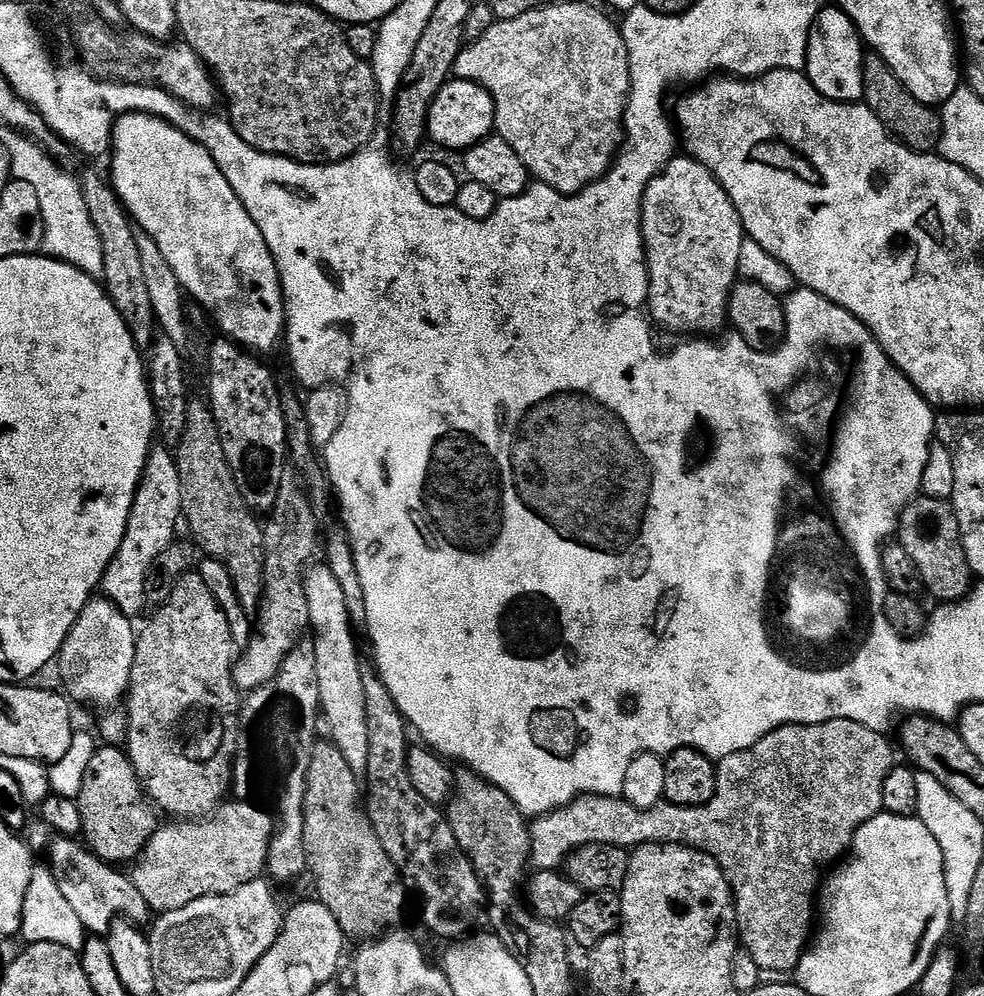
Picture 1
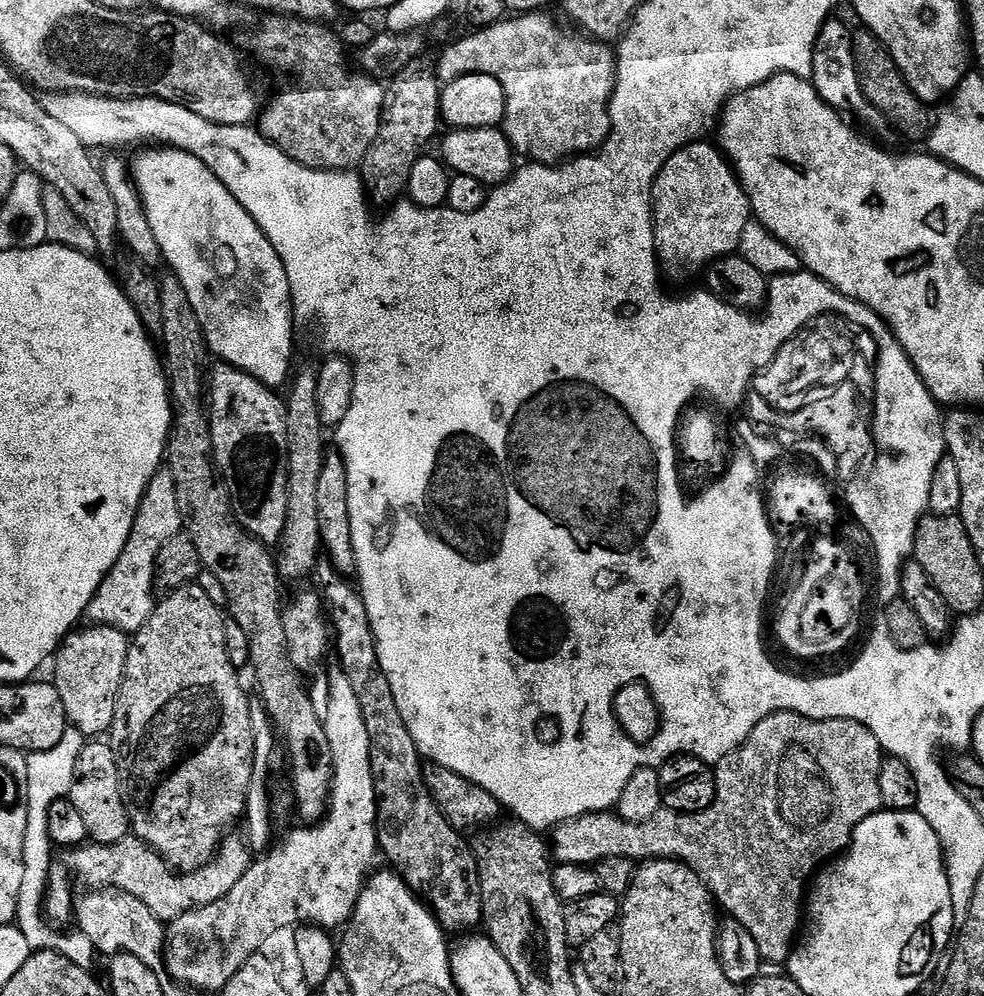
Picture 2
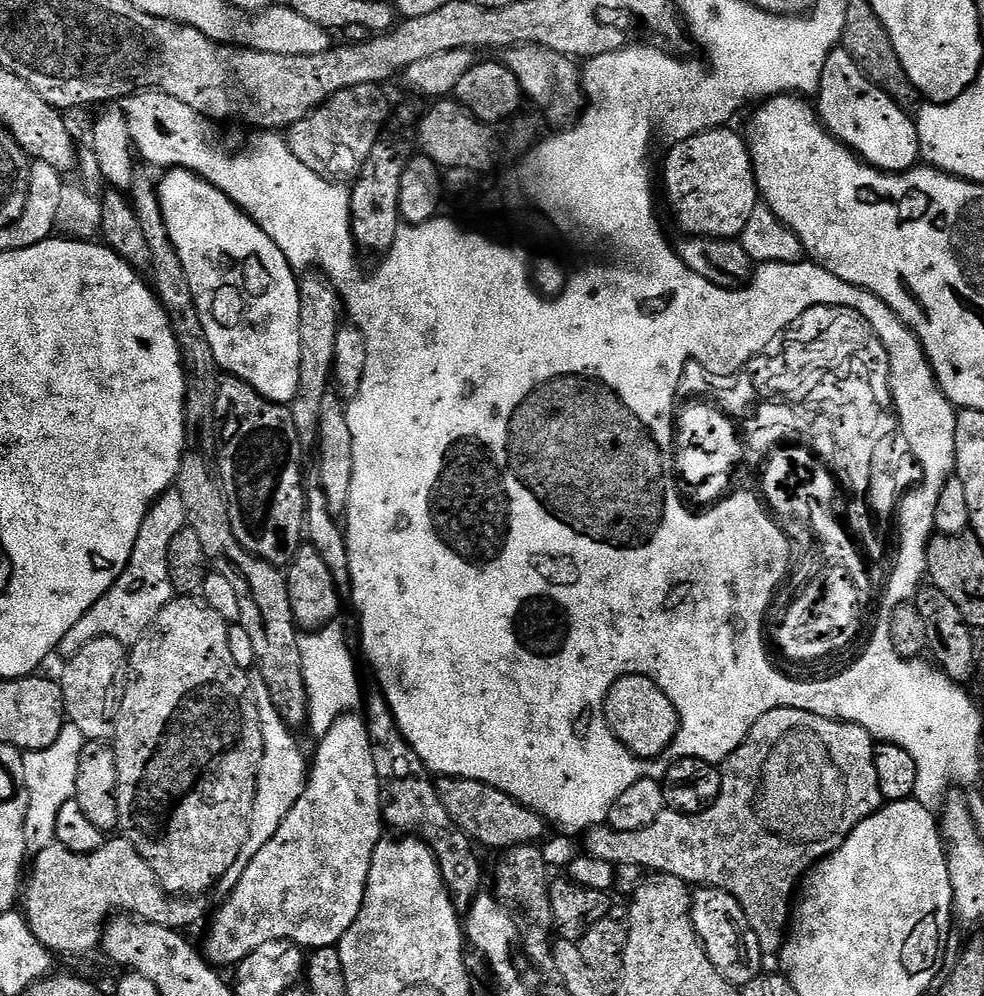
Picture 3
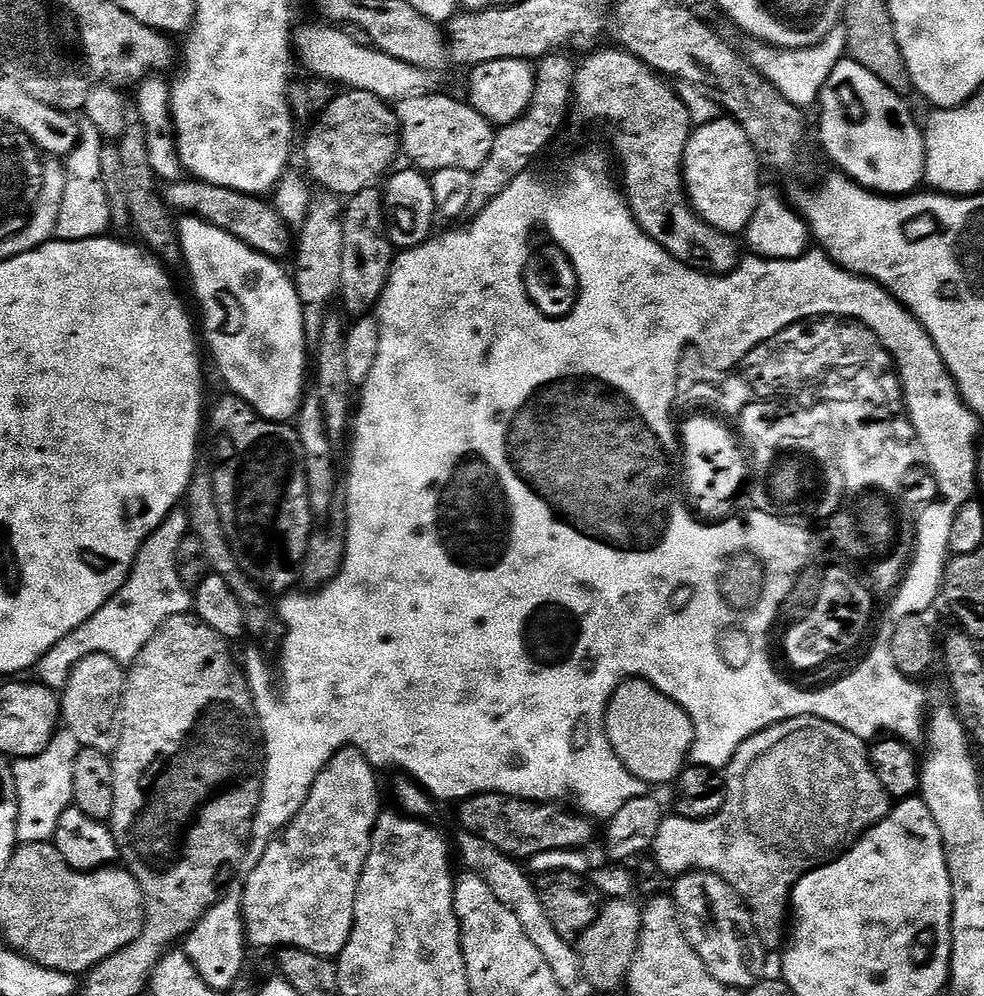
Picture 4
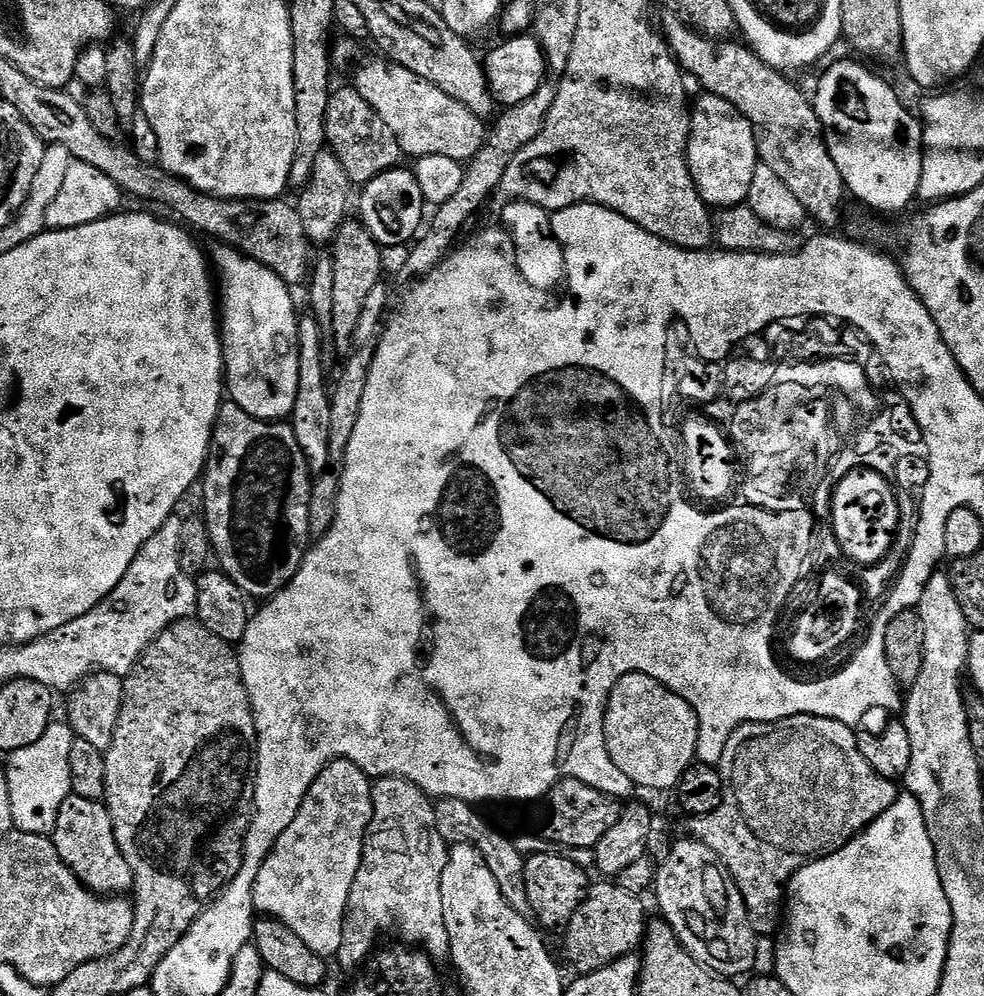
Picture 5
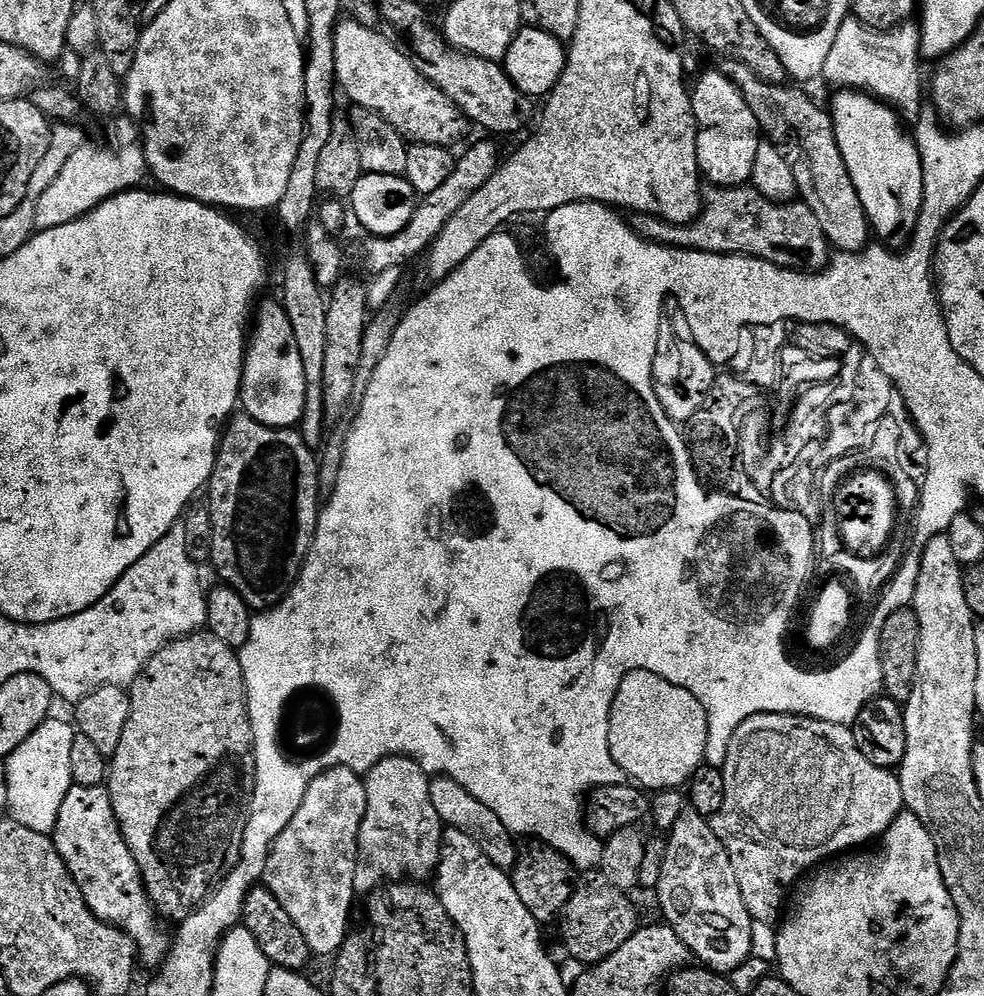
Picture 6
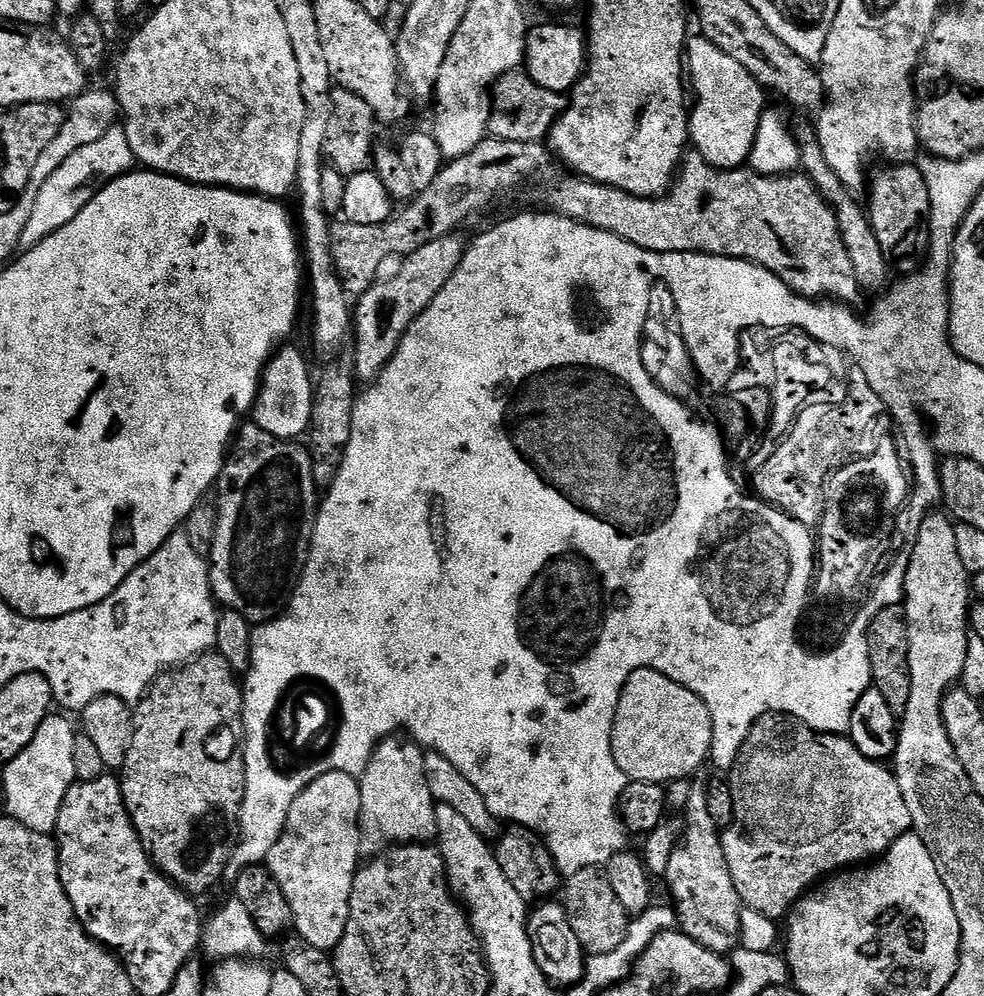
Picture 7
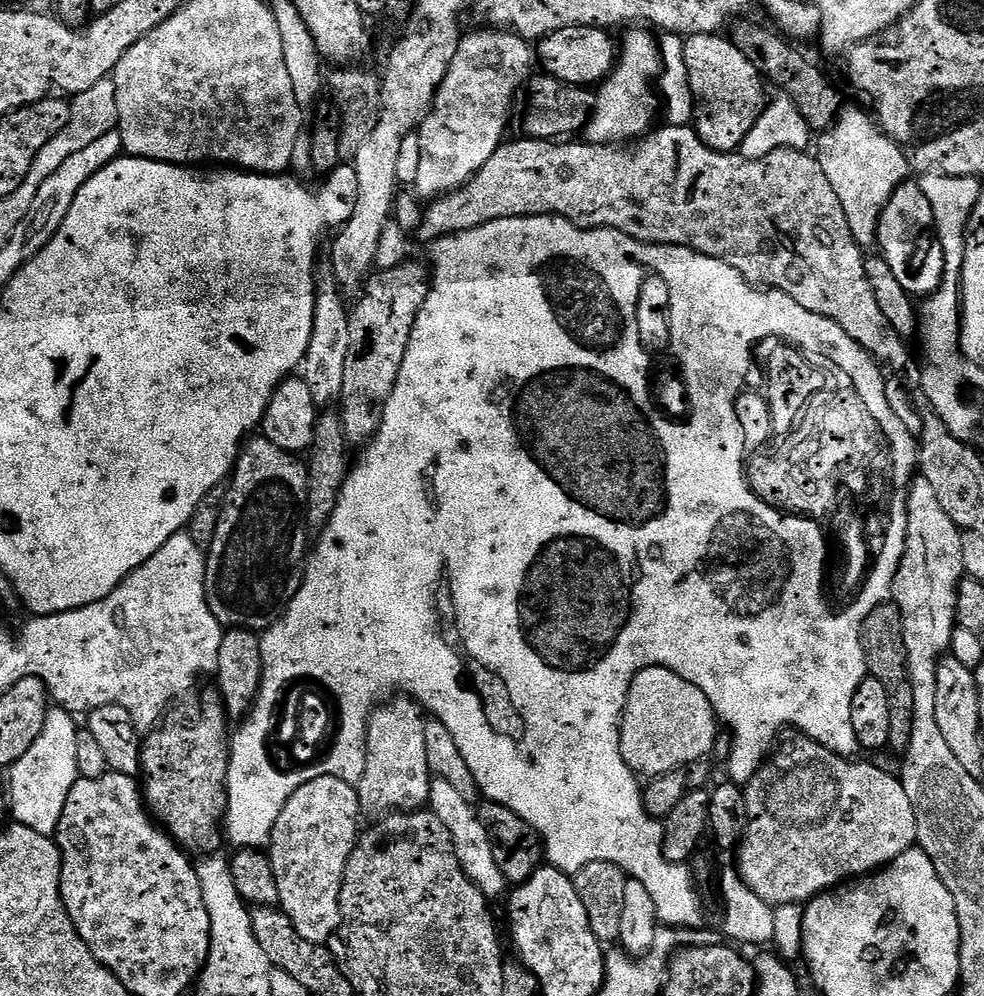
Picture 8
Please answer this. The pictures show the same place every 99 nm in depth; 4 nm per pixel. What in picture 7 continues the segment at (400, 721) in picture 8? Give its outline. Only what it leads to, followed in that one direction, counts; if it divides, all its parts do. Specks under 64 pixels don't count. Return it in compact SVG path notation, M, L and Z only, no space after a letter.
M403 735L387 736L374 750L372 760L358 777L362 794L360 823L389 845L426 844L437 839L436 800L426 786L425 749Z

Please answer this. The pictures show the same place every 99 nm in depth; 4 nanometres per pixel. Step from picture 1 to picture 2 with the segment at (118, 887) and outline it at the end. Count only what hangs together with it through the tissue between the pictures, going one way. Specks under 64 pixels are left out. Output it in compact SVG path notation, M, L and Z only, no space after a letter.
M102 888L85 891L85 896L75 901L74 920L79 931L90 938L101 957L119 956L128 952L134 958L146 962L150 970L163 973L164 942L166 939L165 921L150 914L150 906L146 902L138 902L134 894L119 892L116 888Z

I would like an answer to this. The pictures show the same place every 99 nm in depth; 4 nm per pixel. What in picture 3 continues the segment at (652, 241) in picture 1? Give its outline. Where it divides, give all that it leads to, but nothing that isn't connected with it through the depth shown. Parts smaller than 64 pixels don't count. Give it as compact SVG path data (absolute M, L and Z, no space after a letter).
M731 127L715 128L694 138L673 143L664 160L664 192L672 207L672 216L678 227L688 236L710 236L713 240L731 240L739 237L754 206L758 203L756 175L752 169L752 154L745 137L731 132Z

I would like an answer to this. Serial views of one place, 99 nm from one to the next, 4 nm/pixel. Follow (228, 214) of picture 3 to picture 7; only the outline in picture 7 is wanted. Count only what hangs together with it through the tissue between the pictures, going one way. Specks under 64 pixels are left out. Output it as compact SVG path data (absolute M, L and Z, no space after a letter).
M283 348L269 360L260 377L260 393L256 395L254 405L254 422L266 430L266 434L274 434L274 438L295 441L309 431L312 422L314 372L312 376L307 358L298 349Z

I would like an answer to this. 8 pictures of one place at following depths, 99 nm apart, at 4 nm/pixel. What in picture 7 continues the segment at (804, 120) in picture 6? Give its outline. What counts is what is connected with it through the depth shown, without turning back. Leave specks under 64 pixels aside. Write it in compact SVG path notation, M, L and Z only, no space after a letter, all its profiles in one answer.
M815 127L796 128L794 132L796 141L800 144L800 155L802 157L803 175L809 176L814 186L822 194L822 198L831 208L836 211L836 220L842 230L842 242L846 242L846 254L850 254L850 263L854 265L854 278L858 278L861 289L865 293L876 292L880 294L889 287L888 272L890 273L890 262L878 242L878 234L874 234L871 219L863 203L859 204L857 197L848 191L830 170L830 162L826 162L826 154L822 152L822 146L816 139Z

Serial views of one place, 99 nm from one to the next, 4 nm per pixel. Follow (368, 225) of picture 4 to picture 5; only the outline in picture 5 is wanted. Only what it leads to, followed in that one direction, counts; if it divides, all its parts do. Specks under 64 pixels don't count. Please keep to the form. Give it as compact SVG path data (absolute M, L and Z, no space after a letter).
M356 218L345 220L330 250L334 264L334 316L331 333L336 334L338 343L351 345L358 322L361 321L366 298L369 297L370 290L382 282L380 275L384 272L385 253L379 242L372 237L370 230Z

